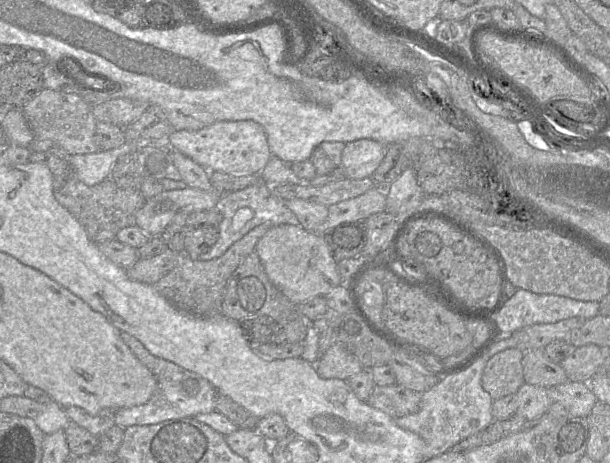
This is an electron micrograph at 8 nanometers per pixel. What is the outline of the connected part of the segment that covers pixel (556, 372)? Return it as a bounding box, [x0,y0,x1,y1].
[522,349,568,387]

